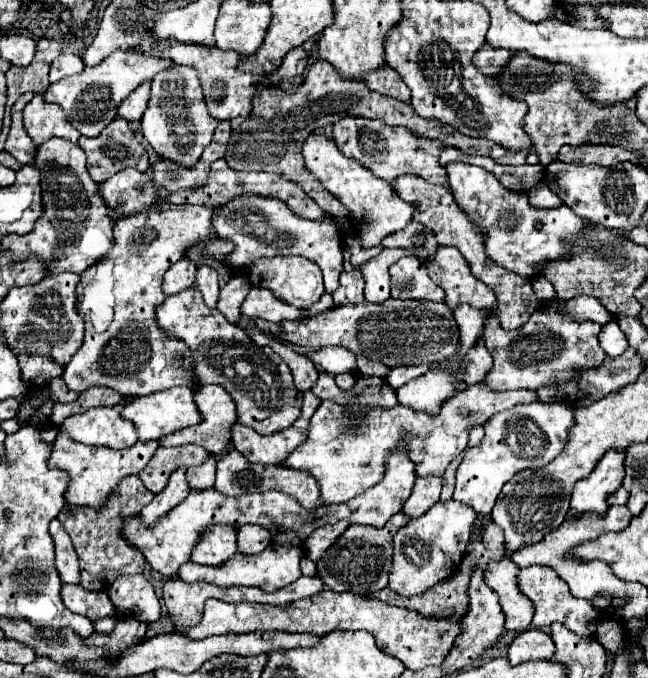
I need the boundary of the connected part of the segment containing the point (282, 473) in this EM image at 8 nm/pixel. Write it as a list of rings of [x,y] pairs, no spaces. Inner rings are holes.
[[[230,449],[220,461],[218,461],[218,471],[216,471],[216,489],[224,495],[238,497],[244,493],[258,493],[258,491],[282,491],[292,495],[300,505],[306,509],[316,509],[322,507],[324,501],[320,501],[320,485],[316,485],[316,479],[310,473],[296,471],[296,469],[286,469],[284,465],[252,465],[242,453],[236,449]]]

